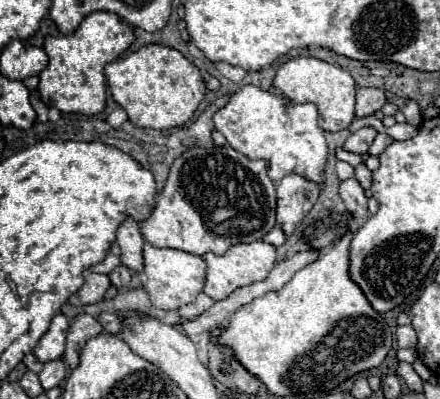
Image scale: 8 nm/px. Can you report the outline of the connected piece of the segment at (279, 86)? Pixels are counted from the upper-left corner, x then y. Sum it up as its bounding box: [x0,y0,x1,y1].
[273,57,355,131]

